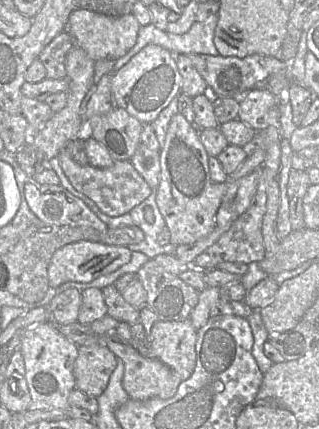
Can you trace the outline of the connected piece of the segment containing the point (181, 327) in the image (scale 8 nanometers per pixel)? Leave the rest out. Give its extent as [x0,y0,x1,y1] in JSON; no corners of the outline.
[54,319,197,401]

